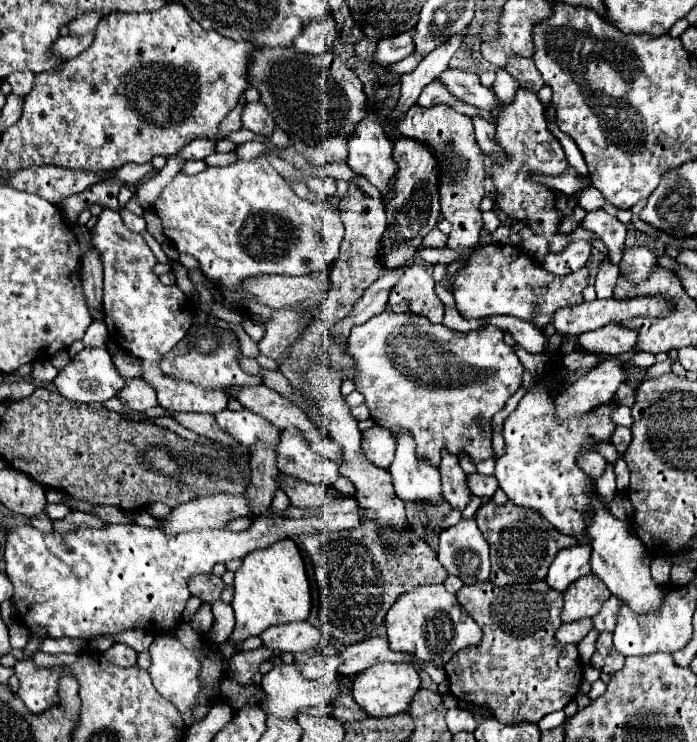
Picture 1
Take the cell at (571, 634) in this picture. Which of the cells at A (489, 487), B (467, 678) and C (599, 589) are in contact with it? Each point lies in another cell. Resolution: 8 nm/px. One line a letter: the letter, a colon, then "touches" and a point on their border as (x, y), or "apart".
A: apart
B: touches (561, 642)
C: touches (577, 620)

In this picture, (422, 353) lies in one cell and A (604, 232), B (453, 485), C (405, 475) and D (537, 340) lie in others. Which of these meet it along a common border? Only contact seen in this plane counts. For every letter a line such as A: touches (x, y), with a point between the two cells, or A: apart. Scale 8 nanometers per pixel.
A: apart
B: touches (446, 452)
C: touches (414, 448)
D: touches (493, 326)

